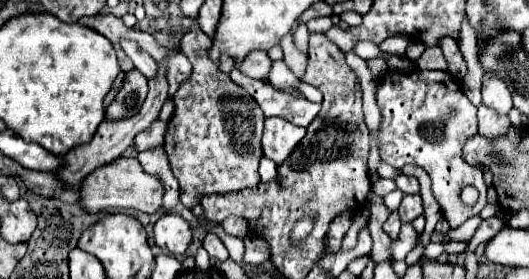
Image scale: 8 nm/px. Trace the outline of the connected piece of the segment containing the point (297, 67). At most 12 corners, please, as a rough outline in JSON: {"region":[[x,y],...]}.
{"region":[[293,35],[281,37],[283,61],[301,79],[307,57],[295,49]]}

